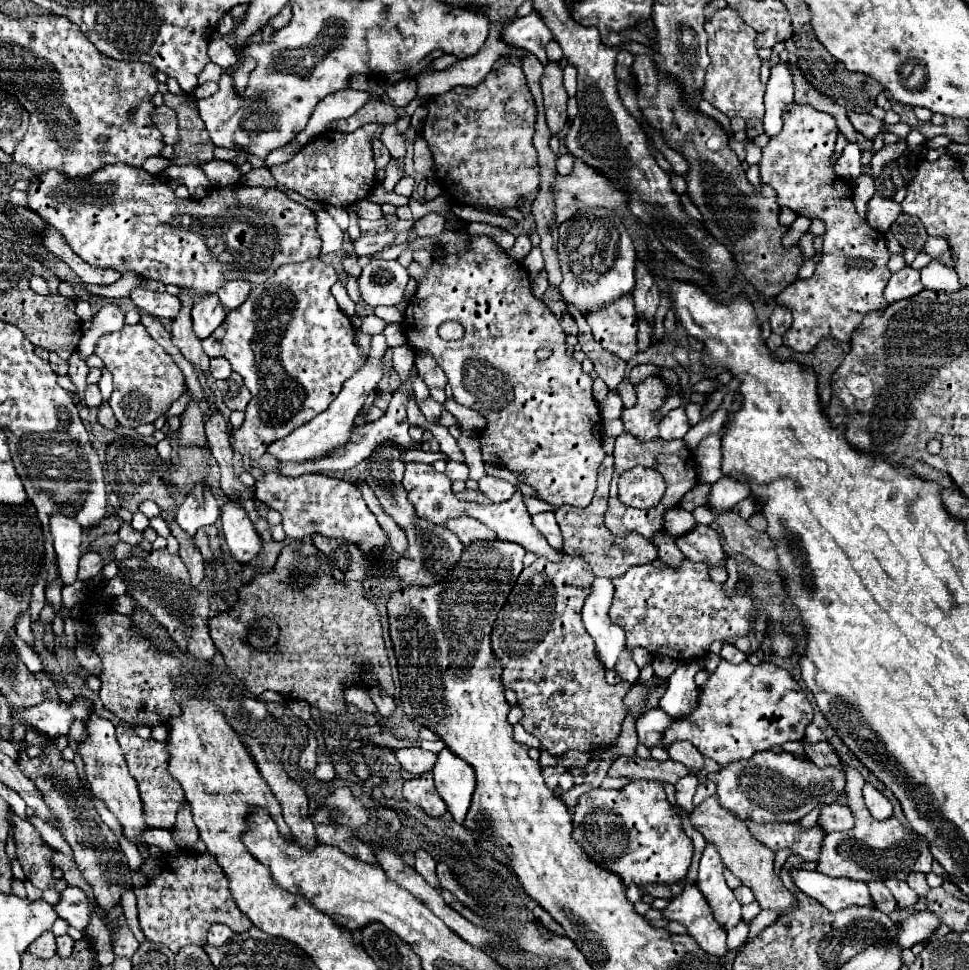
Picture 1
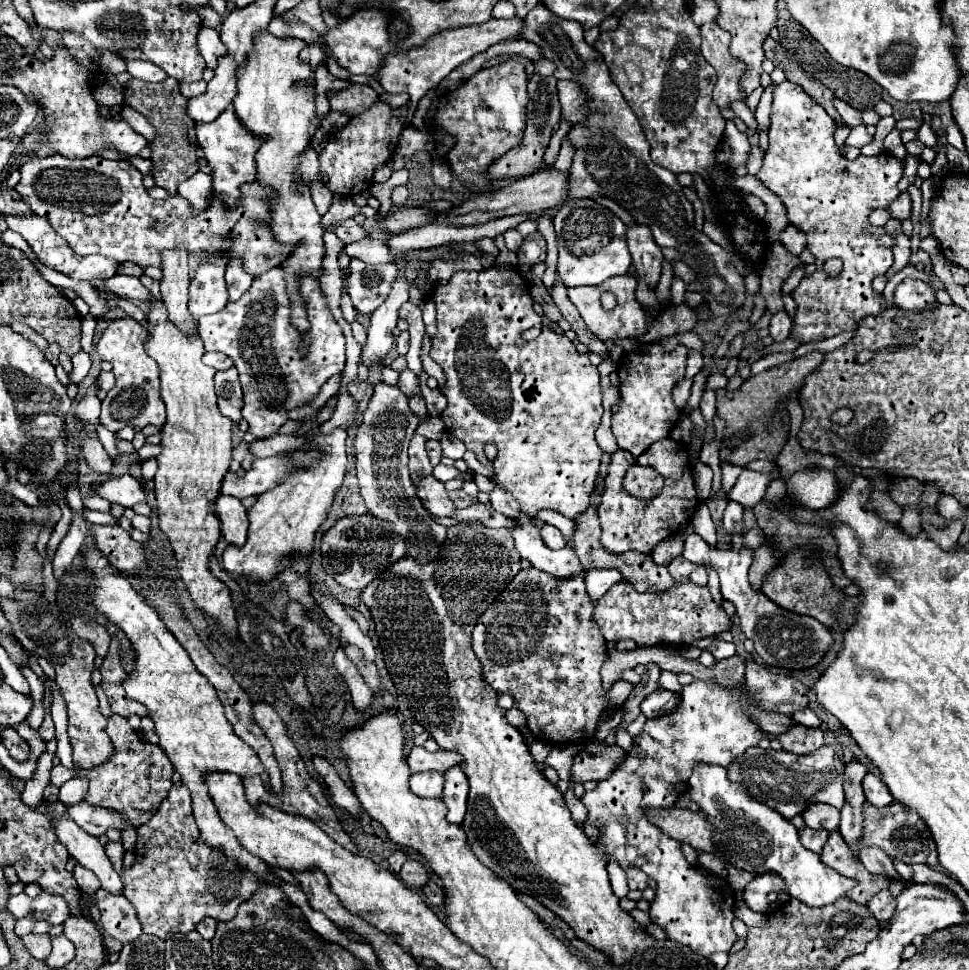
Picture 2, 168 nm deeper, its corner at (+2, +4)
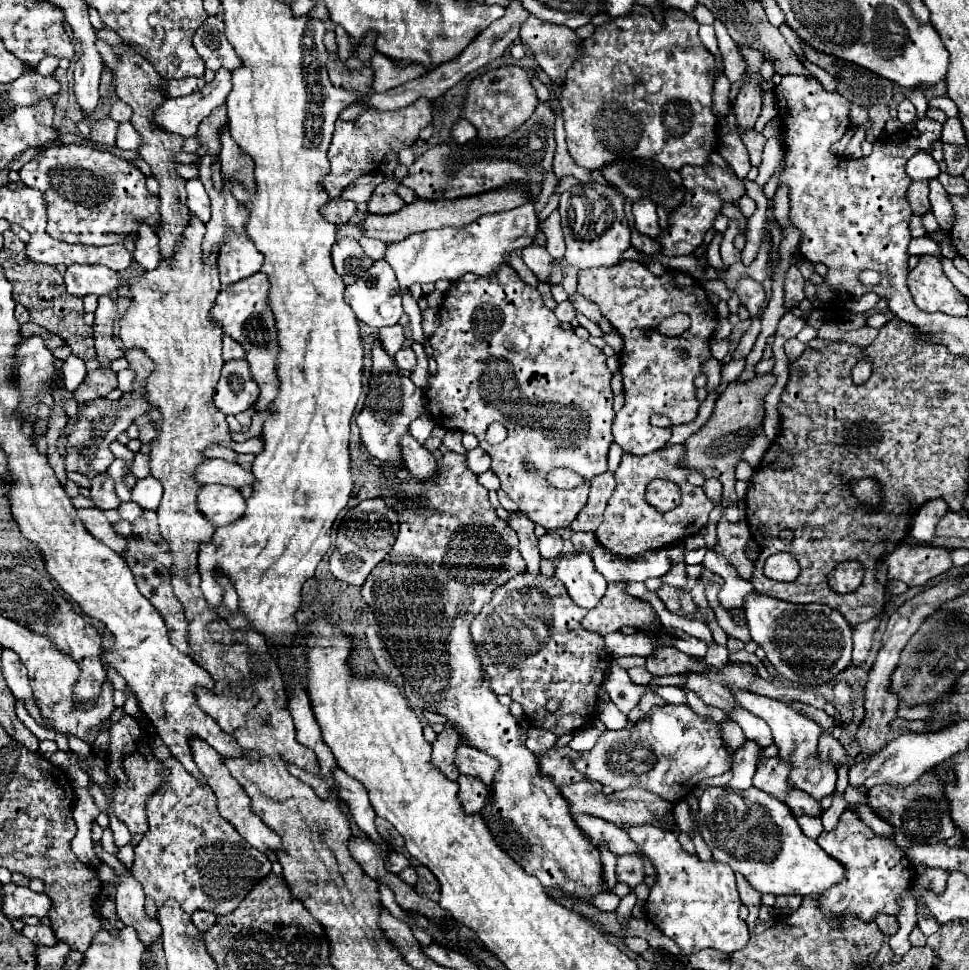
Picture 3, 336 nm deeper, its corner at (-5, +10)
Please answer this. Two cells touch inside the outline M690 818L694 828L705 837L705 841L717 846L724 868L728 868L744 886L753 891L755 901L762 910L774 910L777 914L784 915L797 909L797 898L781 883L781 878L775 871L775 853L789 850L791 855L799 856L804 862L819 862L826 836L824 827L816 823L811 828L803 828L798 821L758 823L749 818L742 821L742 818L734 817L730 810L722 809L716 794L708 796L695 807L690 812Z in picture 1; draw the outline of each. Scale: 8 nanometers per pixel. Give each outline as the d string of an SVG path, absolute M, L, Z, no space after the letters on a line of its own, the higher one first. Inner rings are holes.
M716 794L708 796L695 807L695 810L690 812L690 818L694 828L705 837L705 841L717 846L724 868L728 868L744 886L748 886L753 891L755 901L759 903L762 910L774 910L777 914L784 915L797 909L797 898L784 883L781 883L781 878L775 871L776 852L753 837L746 821L734 817L730 810L722 809Z
M747 818L746 824L753 837L773 852L789 850L791 855L799 856L804 862L819 862L821 858L826 833L819 823L811 828L803 828L798 821L758 823Z

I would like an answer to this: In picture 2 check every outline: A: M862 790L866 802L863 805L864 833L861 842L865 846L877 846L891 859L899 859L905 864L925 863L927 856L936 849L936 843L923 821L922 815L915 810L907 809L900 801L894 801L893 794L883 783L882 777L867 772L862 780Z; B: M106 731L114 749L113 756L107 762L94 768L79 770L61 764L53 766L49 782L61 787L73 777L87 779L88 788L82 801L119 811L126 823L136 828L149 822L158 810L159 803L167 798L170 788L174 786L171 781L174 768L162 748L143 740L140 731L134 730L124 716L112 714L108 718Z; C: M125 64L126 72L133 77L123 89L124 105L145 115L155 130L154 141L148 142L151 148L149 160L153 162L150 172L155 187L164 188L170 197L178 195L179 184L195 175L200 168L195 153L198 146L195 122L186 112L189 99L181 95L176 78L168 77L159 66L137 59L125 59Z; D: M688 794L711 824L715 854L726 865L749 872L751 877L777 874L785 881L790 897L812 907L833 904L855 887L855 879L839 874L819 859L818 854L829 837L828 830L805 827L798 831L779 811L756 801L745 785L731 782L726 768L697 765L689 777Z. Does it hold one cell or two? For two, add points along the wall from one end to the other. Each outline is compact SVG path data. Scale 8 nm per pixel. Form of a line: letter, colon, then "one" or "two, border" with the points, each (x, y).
A: two, border (866, 801), (880, 808), (894, 801)
B: one
C: two, border (168, 77), (156, 82), (140, 80), (137, 77), (132, 78)
D: two, border (798, 831), (800, 843), (817, 855)

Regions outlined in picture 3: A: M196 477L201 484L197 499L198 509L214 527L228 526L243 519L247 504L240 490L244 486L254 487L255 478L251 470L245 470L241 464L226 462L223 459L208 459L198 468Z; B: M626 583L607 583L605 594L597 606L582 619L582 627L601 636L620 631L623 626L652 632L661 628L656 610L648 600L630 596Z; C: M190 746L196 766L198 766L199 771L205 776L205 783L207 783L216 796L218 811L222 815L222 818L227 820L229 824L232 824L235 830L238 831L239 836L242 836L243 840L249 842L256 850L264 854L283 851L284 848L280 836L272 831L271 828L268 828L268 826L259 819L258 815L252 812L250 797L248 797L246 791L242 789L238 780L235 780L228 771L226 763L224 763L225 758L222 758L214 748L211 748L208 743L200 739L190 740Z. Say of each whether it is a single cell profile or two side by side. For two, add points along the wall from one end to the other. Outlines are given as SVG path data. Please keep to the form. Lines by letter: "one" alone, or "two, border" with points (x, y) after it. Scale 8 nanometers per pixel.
A: two, border (201, 485), (221, 483), (239, 490)
B: one
C: one

